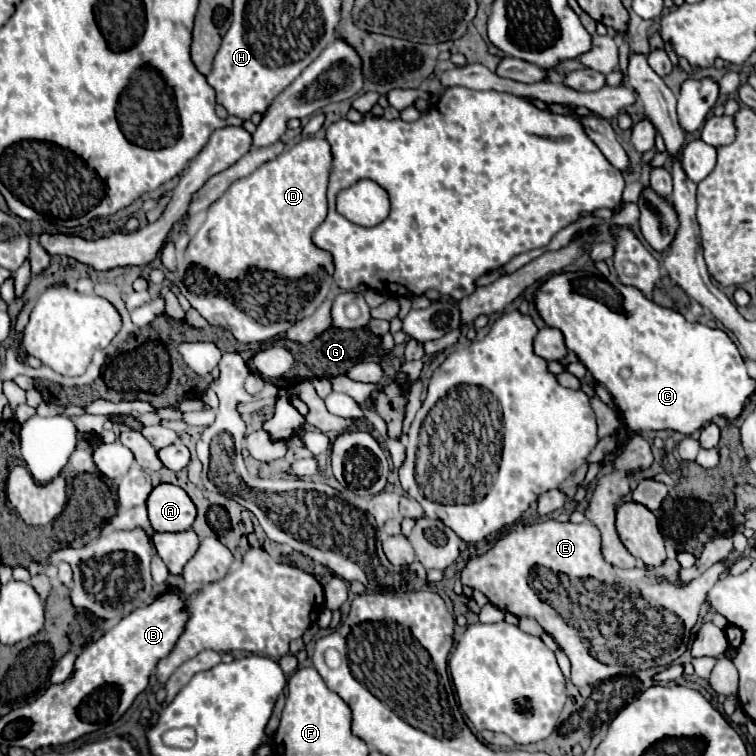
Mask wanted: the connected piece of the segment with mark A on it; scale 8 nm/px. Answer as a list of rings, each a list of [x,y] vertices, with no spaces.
[[[160,484],[148,498],[148,516],[156,532],[184,532],[196,520],[196,506],[182,488]]]

